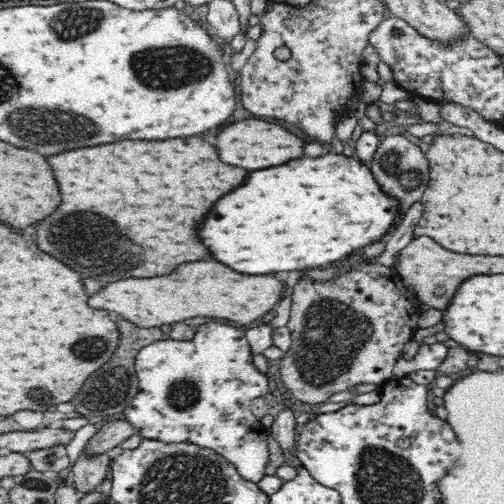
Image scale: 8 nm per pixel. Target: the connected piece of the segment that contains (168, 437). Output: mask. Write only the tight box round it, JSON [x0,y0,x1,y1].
[123,322,271,483]

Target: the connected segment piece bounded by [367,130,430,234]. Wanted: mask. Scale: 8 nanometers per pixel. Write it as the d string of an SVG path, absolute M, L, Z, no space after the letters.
M391 131L390 133L384 133L381 137L381 142L372 156L372 160L368 160L368 166L371 168L372 174L376 176L376 182L384 188L386 194L398 198L400 202L400 216L396 218L396 224L390 228L388 234L392 234L396 230L396 226L402 222L402 214L414 204L418 202L426 187L429 185L429 164L427 161L427 156L420 149L420 147L409 139L406 139L402 133L398 131Z

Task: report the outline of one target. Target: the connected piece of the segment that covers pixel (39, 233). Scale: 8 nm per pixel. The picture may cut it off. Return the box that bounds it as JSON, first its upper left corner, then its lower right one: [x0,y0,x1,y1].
[34,138,248,282]

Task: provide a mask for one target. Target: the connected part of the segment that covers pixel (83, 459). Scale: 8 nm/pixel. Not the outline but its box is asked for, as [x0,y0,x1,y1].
[70,451,110,494]

